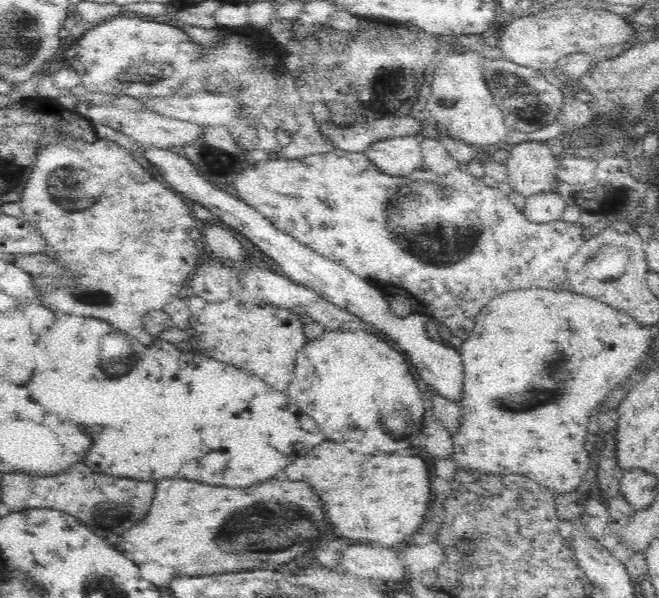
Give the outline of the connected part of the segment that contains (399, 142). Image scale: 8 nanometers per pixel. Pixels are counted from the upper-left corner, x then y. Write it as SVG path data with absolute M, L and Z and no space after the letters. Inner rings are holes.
M401 136L372 142L363 153L384 174L412 174L424 165L420 137Z

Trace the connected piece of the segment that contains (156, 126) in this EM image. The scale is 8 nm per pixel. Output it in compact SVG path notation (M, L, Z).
M118 108L114 118L120 122L120 126L114 128L126 136L132 136L136 144L142 144L144 148L183 147L194 142L194 139L204 132L204 126L172 119L151 111L137 112Z

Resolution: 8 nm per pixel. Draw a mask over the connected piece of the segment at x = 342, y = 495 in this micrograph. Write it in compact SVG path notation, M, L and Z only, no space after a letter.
M324 440L322 444L318 444L314 450L310 450L310 454L302 456L302 458L297 458L290 464L286 466L283 471L283 477L290 480L296 480L300 482L310 482L310 486L314 486L314 490L320 494L322 502L324 502L324 512L326 512L326 518L338 528L340 534L344 534L346 539L354 540L354 542L372 542L373 544L382 545L384 548L394 550L392 546L396 546L396 550L400 549L406 540L406 544L416 538L420 538L426 534L420 534L420 536L412 536L418 526L422 524L424 520L424 514L428 510L428 502L430 502L430 470L428 470L428 464L420 458L420 456L396 456L396 454L358 454L358 452L350 452L350 450L344 450L338 442L330 442L330 440Z

